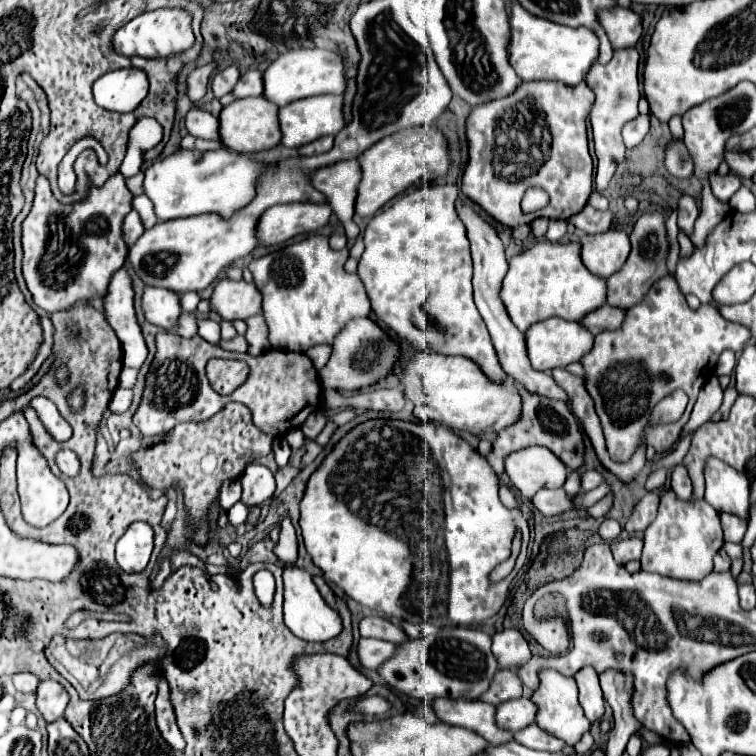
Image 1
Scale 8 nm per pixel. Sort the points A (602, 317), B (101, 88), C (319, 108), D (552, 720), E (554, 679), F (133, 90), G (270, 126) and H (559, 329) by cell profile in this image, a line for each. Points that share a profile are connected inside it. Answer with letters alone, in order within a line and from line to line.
A
B F
C
D E
G
H

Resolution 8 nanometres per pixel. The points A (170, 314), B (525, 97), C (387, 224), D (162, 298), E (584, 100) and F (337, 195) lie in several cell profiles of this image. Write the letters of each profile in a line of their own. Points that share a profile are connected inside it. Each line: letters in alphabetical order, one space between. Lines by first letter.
A D
B E
C
F

